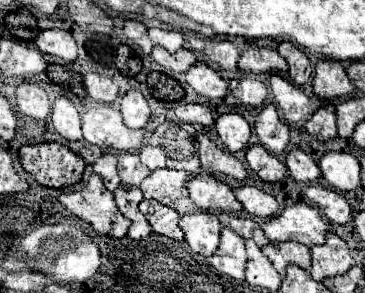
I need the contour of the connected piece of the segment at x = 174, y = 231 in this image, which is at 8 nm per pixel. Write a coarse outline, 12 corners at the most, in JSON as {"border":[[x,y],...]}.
{"border":[[142,201],[152,231],[184,241],[178,213],[162,203]]}

